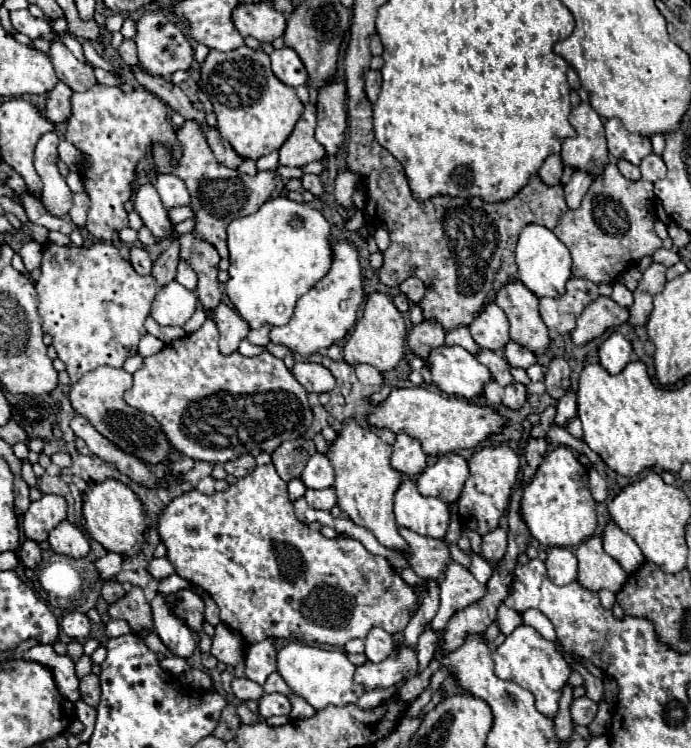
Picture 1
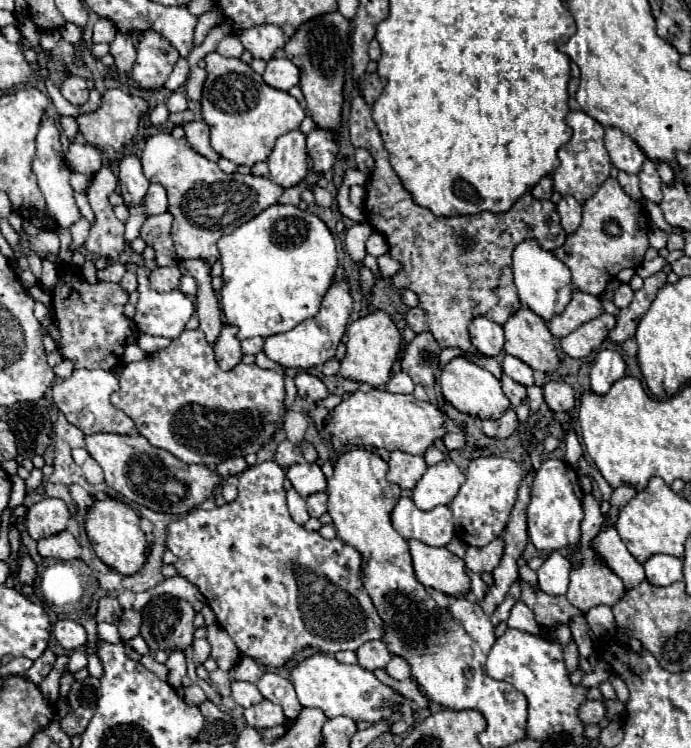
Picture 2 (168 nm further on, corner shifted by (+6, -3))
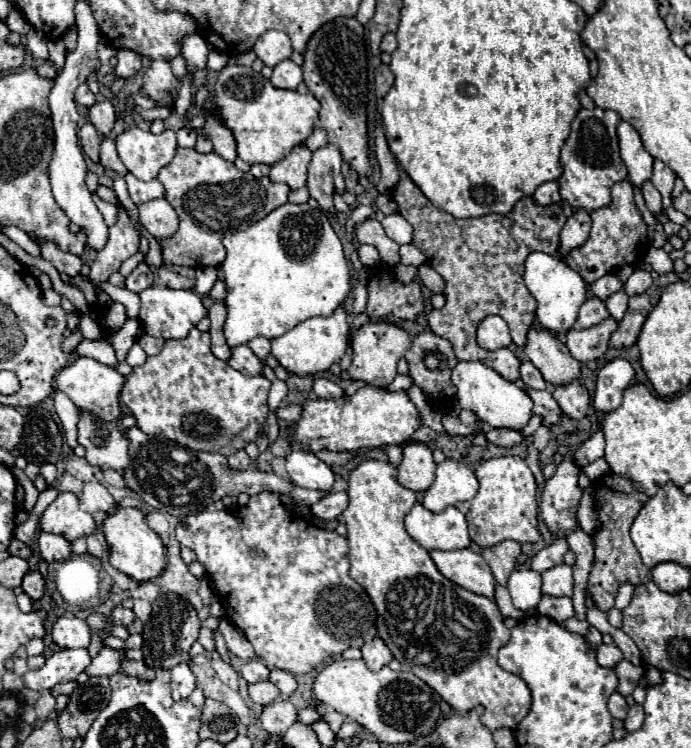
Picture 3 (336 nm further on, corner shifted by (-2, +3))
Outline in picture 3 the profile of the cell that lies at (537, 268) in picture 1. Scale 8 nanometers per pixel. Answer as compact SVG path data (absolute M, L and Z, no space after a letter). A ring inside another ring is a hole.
M532 252L526 258L526 272L524 272L524 280L526 286L530 290L530 294L536 298L538 302L538 310L536 310L536 318L542 324L542 328L550 330L550 332L568 332L578 316L580 306L584 304L586 296L588 296L588 288L582 280L582 276L578 272L574 272L572 268L568 268L568 264L560 258L548 256L544 252Z

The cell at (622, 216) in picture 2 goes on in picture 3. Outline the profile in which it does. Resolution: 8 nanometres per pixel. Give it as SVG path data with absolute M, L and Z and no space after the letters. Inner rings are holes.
M628 180L616 182L612 188L612 202L606 208L594 210L590 216L592 216L590 238L586 240L584 246L572 250L566 256L566 264L572 270L576 270L586 280L586 284L596 282L600 276L616 272L618 268L622 268L626 264L644 260L644 256L650 248L650 240L648 240L648 232L646 232L642 214L634 204L634 190Z

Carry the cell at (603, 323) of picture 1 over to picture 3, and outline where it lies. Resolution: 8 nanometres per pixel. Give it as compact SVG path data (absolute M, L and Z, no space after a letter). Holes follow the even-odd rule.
M606 318L594 328L586 330L570 330L566 334L566 348L580 362L590 362L600 358L608 350L610 334L616 330L618 322L614 318Z

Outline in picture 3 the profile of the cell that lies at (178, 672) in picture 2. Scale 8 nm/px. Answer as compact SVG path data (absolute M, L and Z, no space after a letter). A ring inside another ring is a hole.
M178 664L176 668L170 670L170 684L172 684L172 698L174 700L186 700L196 688L196 678L190 670L188 664Z

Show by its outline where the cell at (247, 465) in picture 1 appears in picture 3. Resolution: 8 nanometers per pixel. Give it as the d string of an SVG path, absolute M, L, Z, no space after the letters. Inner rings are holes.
M240 450L240 452L232 454L232 456L228 456L228 464L234 470L246 470L248 464L250 464L250 458L248 458L248 454L244 450Z

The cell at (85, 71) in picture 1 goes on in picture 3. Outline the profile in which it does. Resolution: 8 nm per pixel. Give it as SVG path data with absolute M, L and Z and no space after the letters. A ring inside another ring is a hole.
M86 84L78 86L78 90L76 90L76 104L84 106L84 108L90 108L90 106L94 106L94 102L96 102L96 96L88 90L88 86Z

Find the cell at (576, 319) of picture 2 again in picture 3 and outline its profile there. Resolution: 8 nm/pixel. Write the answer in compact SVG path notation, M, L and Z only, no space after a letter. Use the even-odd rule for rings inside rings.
M588 298L578 314L578 320L574 324L576 330L584 330L584 328L592 328L596 324L600 324L602 320L606 320L610 314L604 306L604 302L600 298Z

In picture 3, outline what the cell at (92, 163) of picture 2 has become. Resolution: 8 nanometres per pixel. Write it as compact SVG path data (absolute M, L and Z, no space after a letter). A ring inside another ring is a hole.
M104 138L104 140L102 140L100 164L102 164L104 168L108 168L108 170L114 170L114 172L122 174L122 176L128 172L128 170L124 168L122 160L118 158L118 152L116 152L116 146L114 146L114 140L110 140L110 138Z

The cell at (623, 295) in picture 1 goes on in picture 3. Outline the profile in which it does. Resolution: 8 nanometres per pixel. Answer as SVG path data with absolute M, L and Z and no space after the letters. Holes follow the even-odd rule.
M634 270L632 276L628 278L628 282L624 284L624 292L628 296L636 296L636 294L644 294L650 286L652 286L650 272L646 272L646 270Z

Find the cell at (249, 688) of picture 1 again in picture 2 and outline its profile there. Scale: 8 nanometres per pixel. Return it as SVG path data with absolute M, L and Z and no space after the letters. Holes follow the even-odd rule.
M234 680L232 682L232 700L236 704L240 704L242 708L248 708L252 704L258 704L264 696L260 694L258 686L256 684L250 684L250 682L238 682Z

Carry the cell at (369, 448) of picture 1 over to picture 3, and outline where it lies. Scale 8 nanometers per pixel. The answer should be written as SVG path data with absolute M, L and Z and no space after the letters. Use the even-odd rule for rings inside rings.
M366 460L366 462L362 462L356 470L350 472L350 478L348 478L348 496L350 496L350 504L348 504L348 508L344 510L344 514L342 514L344 524L346 524L346 528L348 528L348 546L350 546L350 564L352 564L352 566L350 566L350 576L366 590L366 594L370 596L370 600L372 600L372 604L374 604L374 608L376 608L376 614L378 614L378 618L376 618L378 636L384 640L384 644L390 648L392 656L394 656L406 670L414 672L420 680L424 680L430 688L434 688L456 712L464 714L464 712L470 712L472 708L476 708L476 704L480 704L480 706L484 706L482 724L484 724L486 728L490 728L492 732L498 730L498 728L516 728L516 724L518 724L518 722L528 714L528 710L530 710L530 690L528 690L526 682L524 682L520 676L502 670L502 668L498 666L498 662L496 662L498 650L500 650L504 644L508 644L508 640L510 640L510 630L504 626L504 618L502 618L502 614L500 614L500 610L498 610L498 606L496 606L494 600L490 600L490 598L486 598L486 596L478 596L478 594L474 594L474 592L468 592L468 590L464 590L462 586L458 586L458 584L450 582L448 578L444 578L444 576L440 574L440 570L436 568L436 564L432 562L428 550L424 550L420 544L416 544L416 542L410 538L410 534L408 534L406 528L404 528L404 518L406 518L406 514L412 510L412 506L416 504L416 492L412 492L412 490L400 486L398 480L396 480L396 472L398 472L398 470L396 470L392 464L388 464L388 462L378 462L378 460Z

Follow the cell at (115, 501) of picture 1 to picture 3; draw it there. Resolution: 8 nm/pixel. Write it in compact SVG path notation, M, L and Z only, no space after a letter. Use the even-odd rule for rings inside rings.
M118 506L116 512L104 520L104 536L110 546L110 564L122 574L134 578L136 582L148 582L160 576L160 572L164 572L164 544L160 536L146 524L146 516L142 510Z

